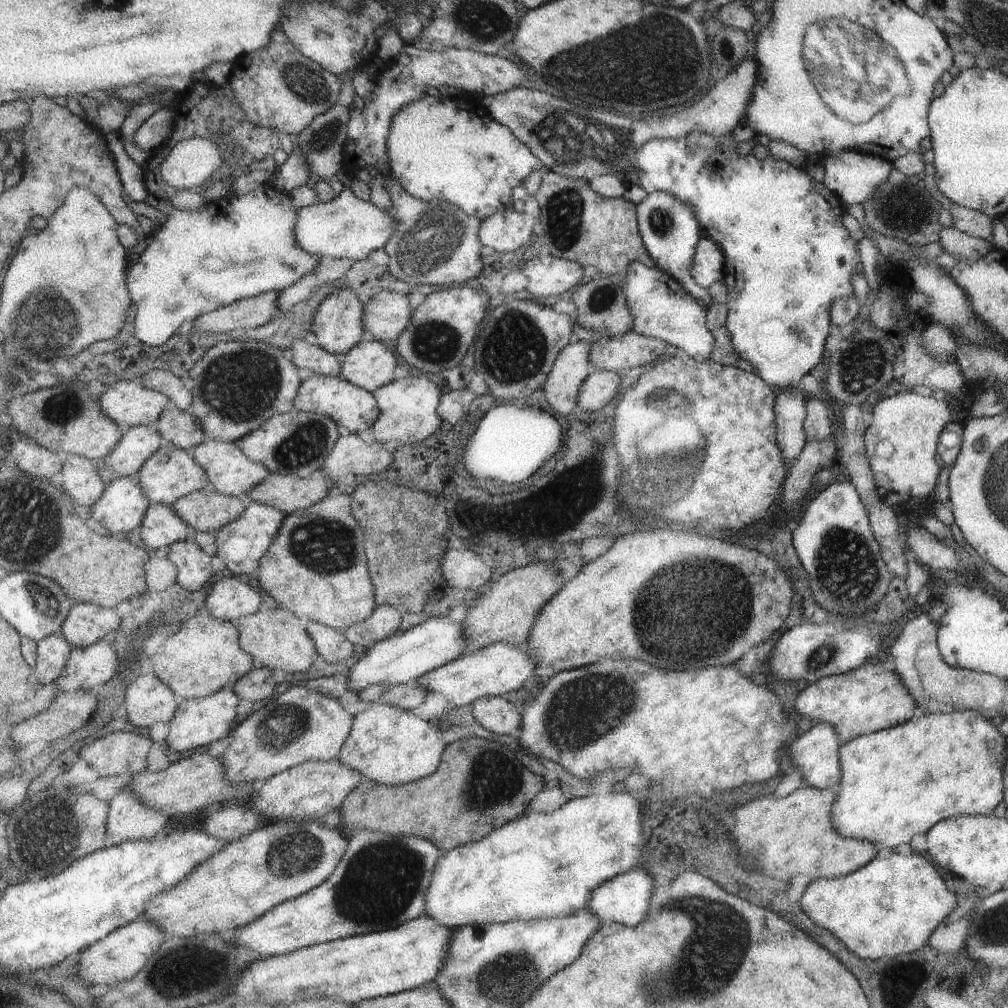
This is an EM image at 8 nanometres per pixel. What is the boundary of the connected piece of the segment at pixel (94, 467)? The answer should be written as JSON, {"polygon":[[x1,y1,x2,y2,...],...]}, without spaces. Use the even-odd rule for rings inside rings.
{"polygon":[[63,456,61,489,76,503,93,508,103,498,109,482,101,476,101,463,85,456]]}

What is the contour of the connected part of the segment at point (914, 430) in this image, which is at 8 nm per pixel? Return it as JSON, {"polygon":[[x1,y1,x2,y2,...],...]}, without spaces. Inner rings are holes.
{"polygon":[[899,392,878,400,872,409,872,424,863,434,865,455,875,492,885,506,897,506,909,498,924,499,934,492,939,469,935,464,939,432,949,424,949,408,943,400,920,396,915,392]]}

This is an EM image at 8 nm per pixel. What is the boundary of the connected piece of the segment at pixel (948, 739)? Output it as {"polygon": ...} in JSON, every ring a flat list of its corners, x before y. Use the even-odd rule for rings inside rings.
{"polygon":[[975,710,953,711,950,714,922,714,919,713,911,721,893,726,877,732,868,733,862,736,851,738,848,742,841,743,838,748,839,766,841,775,835,794,835,802,831,806,829,816,832,816,831,826,835,832,847,838,855,840,867,840,871,844,884,846,885,848,895,848,900,844,908,844,915,834,927,833,937,822,952,818,953,816,968,815,991,815,995,806,1003,800,1003,764,1005,764,1005,738,1001,732,992,726,987,719,983,719]]}

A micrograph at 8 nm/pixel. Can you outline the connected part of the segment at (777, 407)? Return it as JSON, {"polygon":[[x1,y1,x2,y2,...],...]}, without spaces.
{"polygon":[[799,386,776,391,774,397,775,444,783,460,790,465,801,454,806,444,805,432,803,432,806,397]]}

